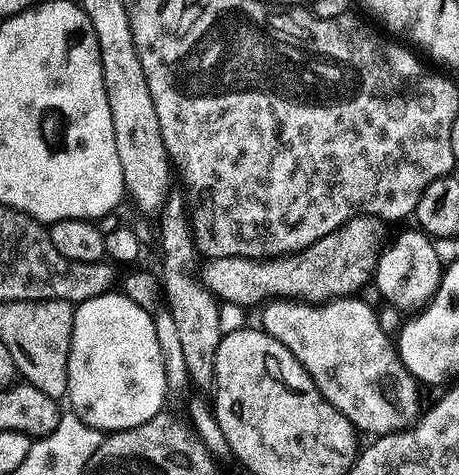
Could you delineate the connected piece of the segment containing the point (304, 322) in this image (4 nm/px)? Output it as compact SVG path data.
M347 297L316 304L275 299L267 302L261 311L261 330L289 349L292 357L296 357L296 361L308 373L319 394L359 432L367 431L370 437L388 435L391 431L406 430L417 420L420 414L419 384L403 367L391 336L380 329L375 308L364 305L357 297Z

